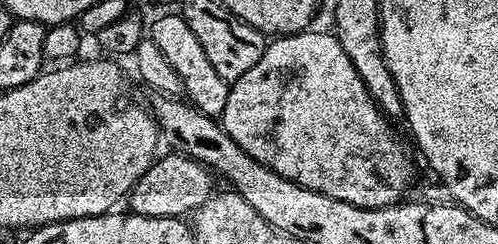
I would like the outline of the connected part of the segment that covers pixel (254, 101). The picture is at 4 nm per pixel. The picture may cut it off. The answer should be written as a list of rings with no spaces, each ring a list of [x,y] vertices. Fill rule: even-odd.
[[[315,30],[272,38],[261,61],[257,61],[245,77],[228,86],[221,116],[225,133],[229,133],[233,142],[241,145],[253,161],[261,161],[261,165],[273,169],[273,173],[281,173],[281,177],[292,179],[305,189],[337,197],[337,201],[349,201],[349,205],[358,207],[398,204],[415,179],[412,148],[406,138],[399,139],[387,116],[381,114],[373,97],[369,97],[365,81],[361,81],[357,69],[353,69],[353,61],[349,61],[345,49],[341,49],[339,38],[330,30]]]

